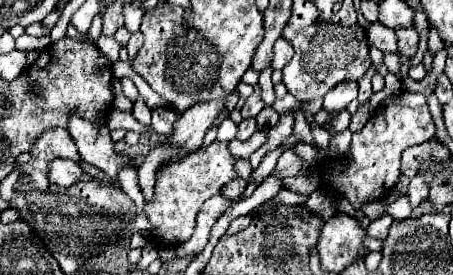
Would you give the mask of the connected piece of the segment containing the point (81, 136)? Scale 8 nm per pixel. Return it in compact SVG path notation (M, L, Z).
M71 113L67 131L75 139L81 157L89 165L95 165L97 169L105 171L111 179L117 179L117 171L127 157L113 153L113 141L105 127L91 125L91 121Z

